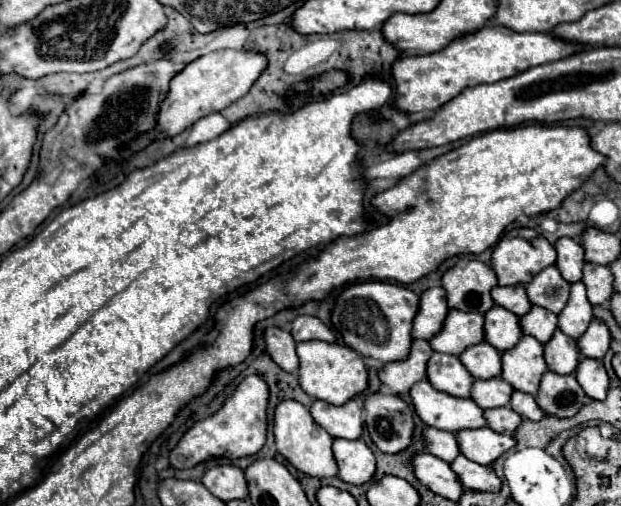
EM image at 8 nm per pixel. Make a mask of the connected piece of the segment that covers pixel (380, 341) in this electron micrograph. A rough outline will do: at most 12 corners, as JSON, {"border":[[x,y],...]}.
{"border":[[353,283],[333,325],[363,357],[405,361],[419,295]]}

